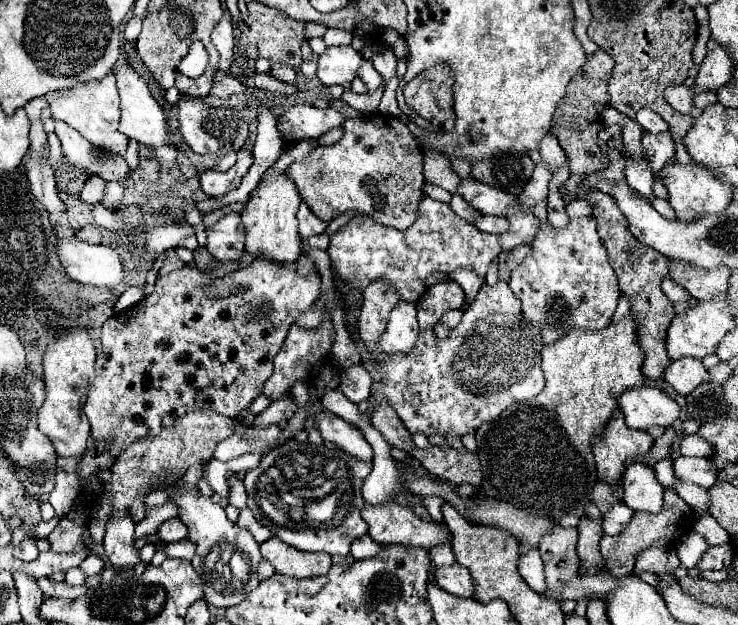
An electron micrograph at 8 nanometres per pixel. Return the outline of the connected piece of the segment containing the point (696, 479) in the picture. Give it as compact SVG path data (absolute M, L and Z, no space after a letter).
M679 456L675 460L673 468L675 468L675 476L677 478L689 480L693 484L699 484L705 490L709 490L717 482L717 476L719 476L715 466L707 458L685 458L685 456Z

